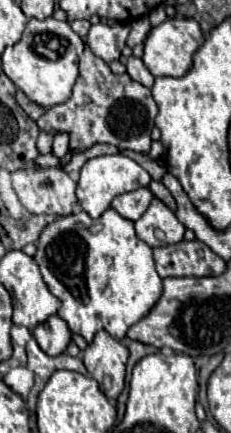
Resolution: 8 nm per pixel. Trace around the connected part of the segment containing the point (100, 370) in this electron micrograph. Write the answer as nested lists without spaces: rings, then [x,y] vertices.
[[[104,329],[98,331],[88,343],[84,351],[84,365],[88,373],[100,383],[100,389],[108,399],[116,399],[126,381],[126,361],[128,361],[128,347],[110,337]]]

